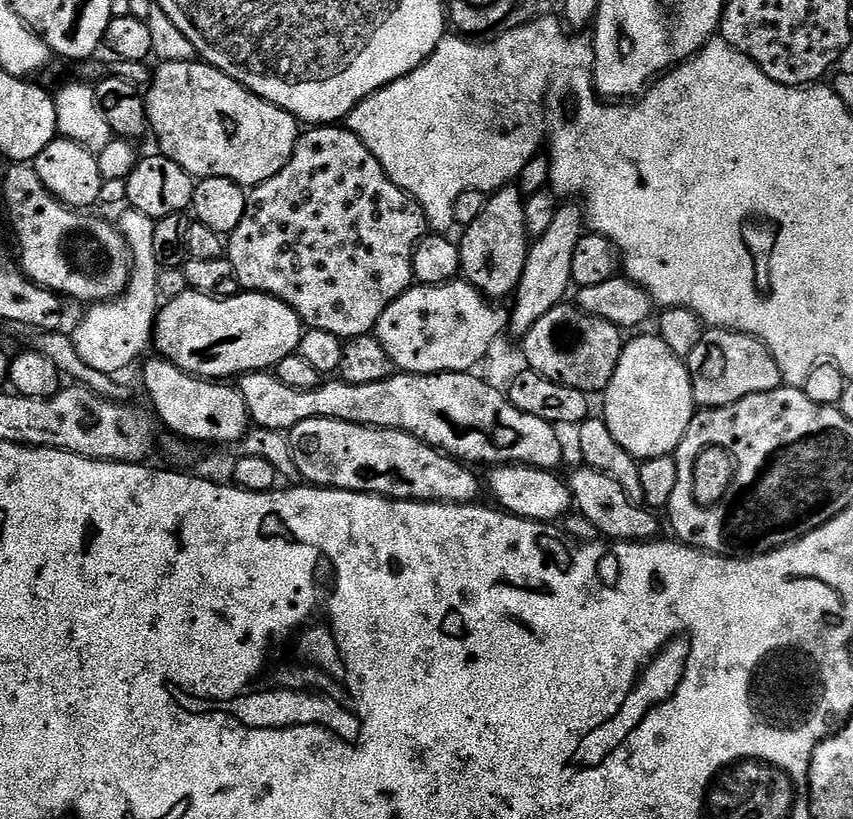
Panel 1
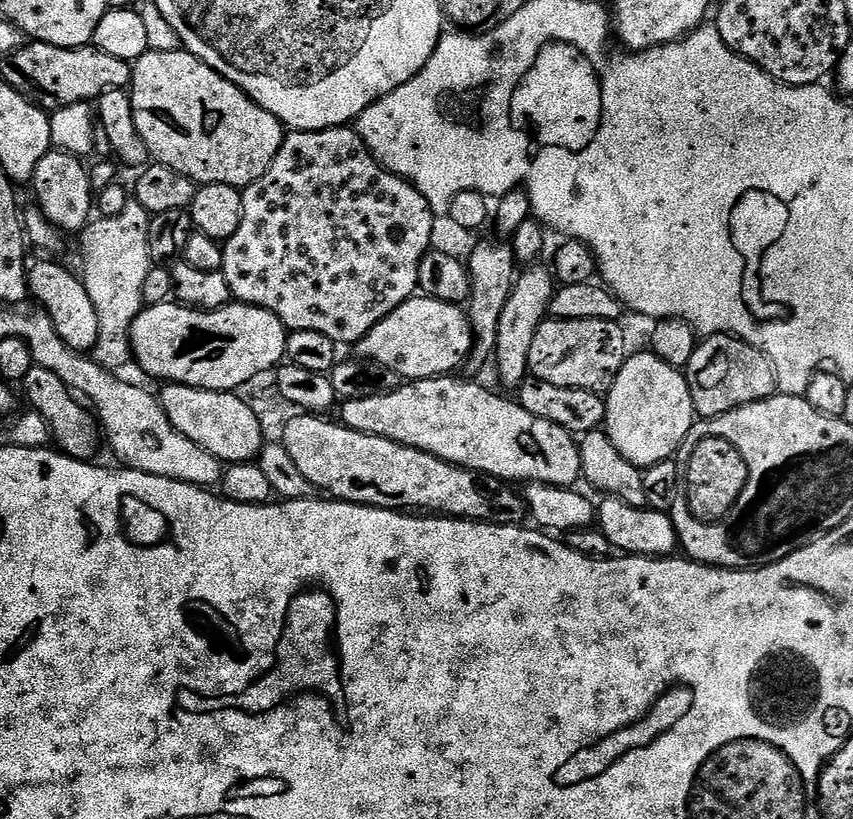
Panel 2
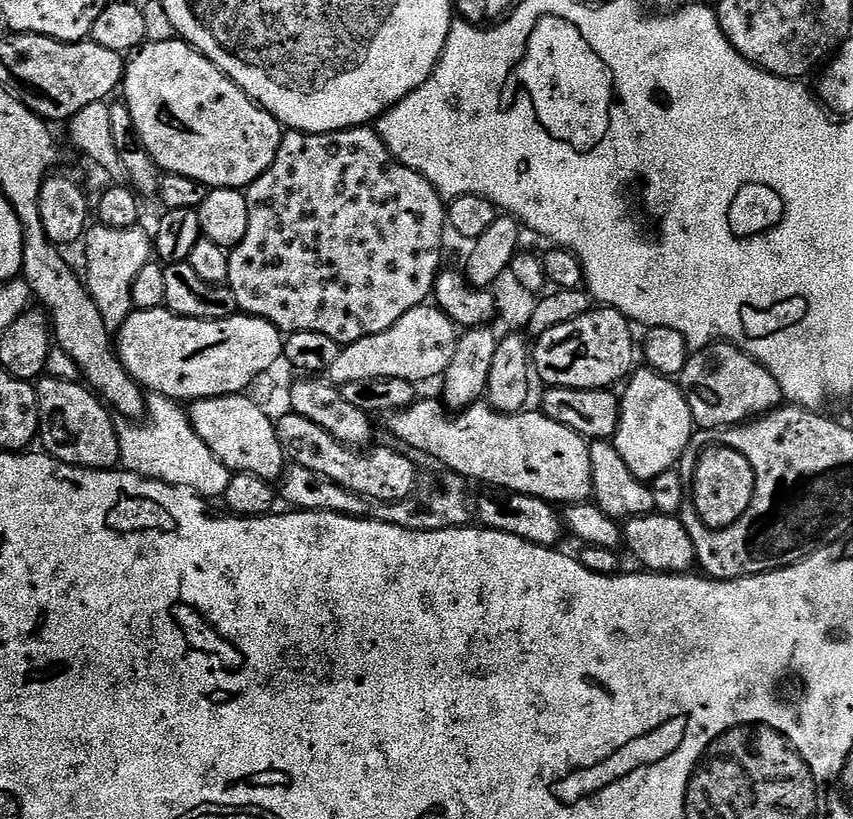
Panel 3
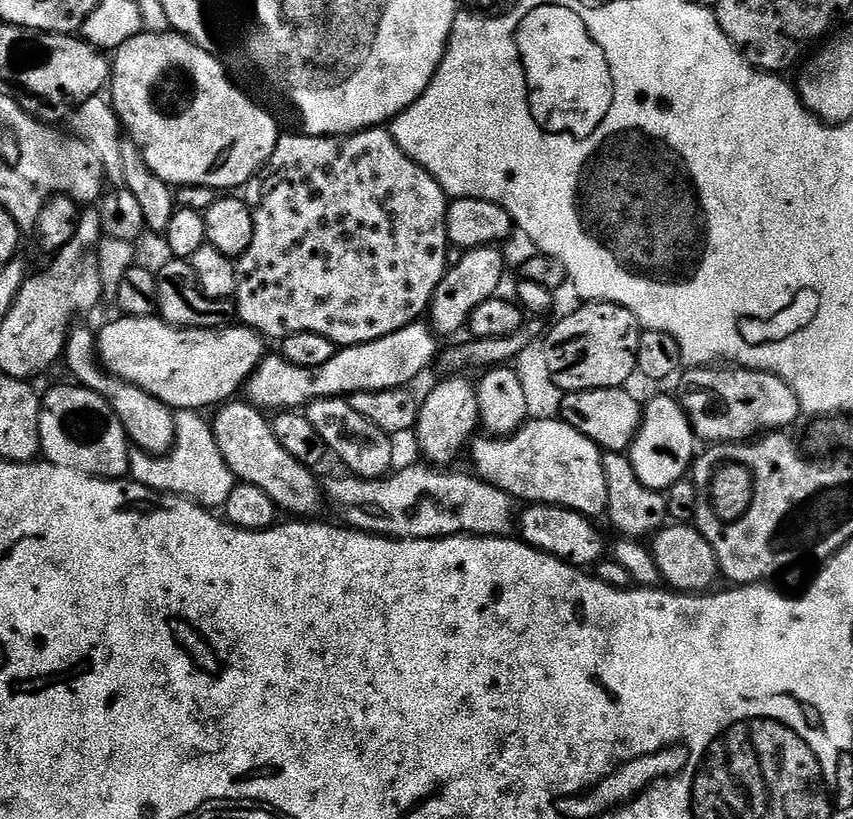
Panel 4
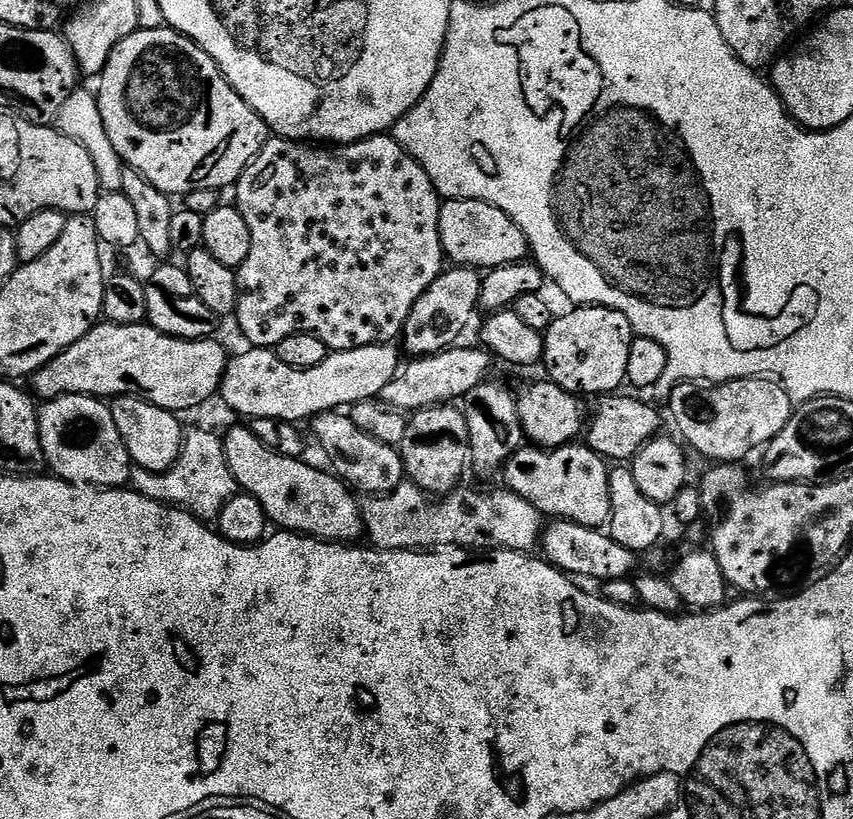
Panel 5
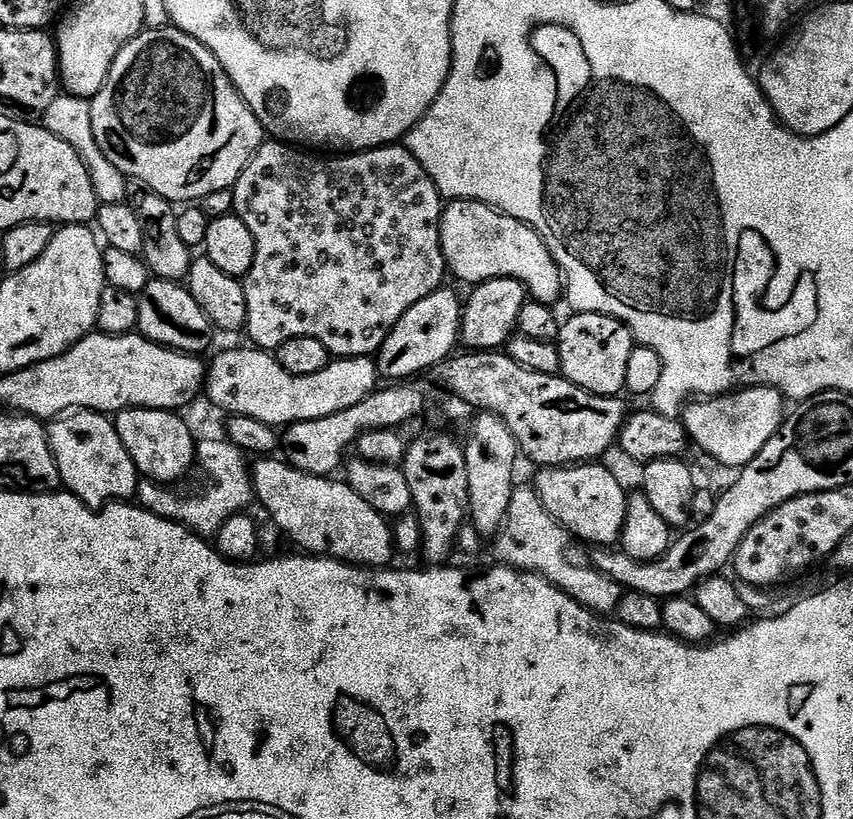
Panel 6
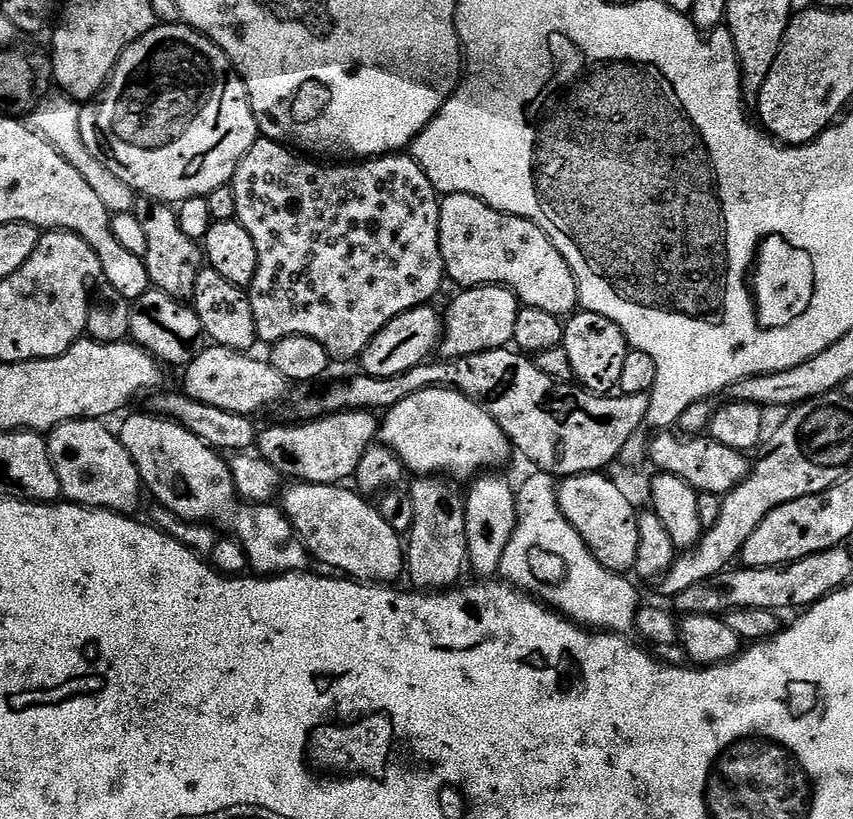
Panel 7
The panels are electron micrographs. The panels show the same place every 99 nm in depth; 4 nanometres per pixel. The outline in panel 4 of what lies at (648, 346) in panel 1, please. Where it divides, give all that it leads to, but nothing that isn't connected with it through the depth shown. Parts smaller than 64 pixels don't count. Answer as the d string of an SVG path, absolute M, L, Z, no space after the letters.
M656 396L644 404L644 420L626 455L632 460L634 474L638 474L638 482L642 482L642 486L650 486L650 490L655 492L667 493L674 482L689 475L692 462L698 455L696 444L698 437L692 431L692 424L681 408L679 399Z

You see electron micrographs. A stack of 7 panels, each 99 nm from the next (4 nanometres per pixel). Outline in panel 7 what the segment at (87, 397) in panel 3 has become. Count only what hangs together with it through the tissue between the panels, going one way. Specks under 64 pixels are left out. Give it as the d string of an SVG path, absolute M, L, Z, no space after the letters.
M71 420L59 424L47 437L48 453L60 479L60 490L65 501L82 504L85 508L107 508L110 512L132 514L140 504L140 475L130 454L122 446L119 435L113 429L111 432L106 425L99 420Z

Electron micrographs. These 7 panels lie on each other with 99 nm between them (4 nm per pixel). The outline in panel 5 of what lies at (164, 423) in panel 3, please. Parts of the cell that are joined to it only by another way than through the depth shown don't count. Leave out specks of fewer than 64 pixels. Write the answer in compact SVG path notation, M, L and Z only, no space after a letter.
M196 428L193 432L191 429L185 435L180 456L170 470L151 472L145 468L133 467L130 484L138 494L159 504L183 508L191 516L197 516L205 522L215 521L222 506L226 506L226 502L230 502L230 498L238 492L234 474L226 462L223 439L204 428Z

